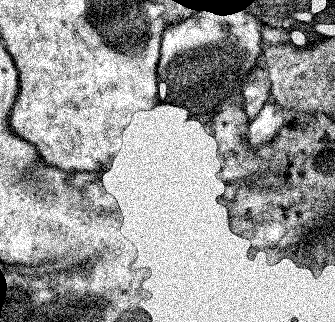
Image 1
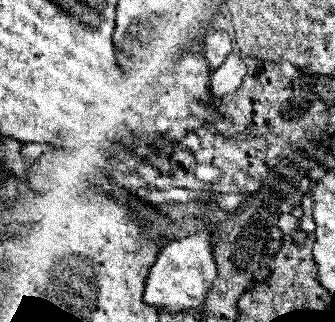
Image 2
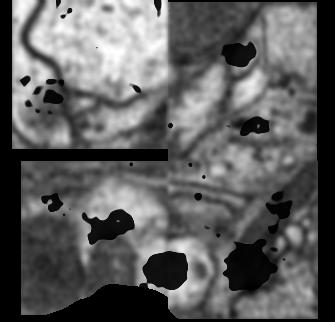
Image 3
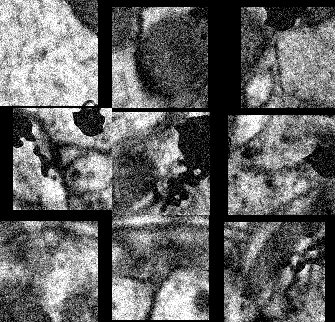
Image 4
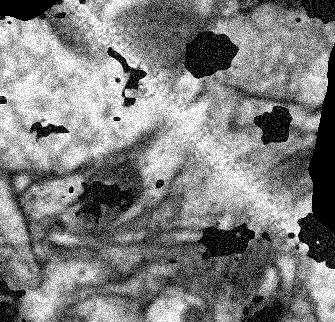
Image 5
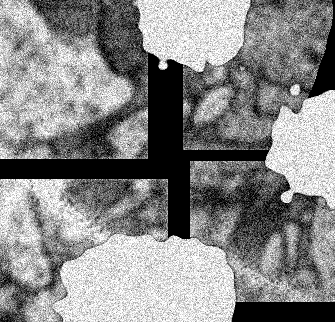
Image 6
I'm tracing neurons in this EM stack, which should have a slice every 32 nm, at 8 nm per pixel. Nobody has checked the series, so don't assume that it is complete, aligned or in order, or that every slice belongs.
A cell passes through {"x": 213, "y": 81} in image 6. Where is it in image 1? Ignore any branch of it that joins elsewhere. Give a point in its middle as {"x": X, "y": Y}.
{"x": 257, "y": 92}

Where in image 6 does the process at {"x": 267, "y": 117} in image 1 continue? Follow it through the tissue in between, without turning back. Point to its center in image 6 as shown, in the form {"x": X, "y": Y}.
{"x": 215, "y": 102}

